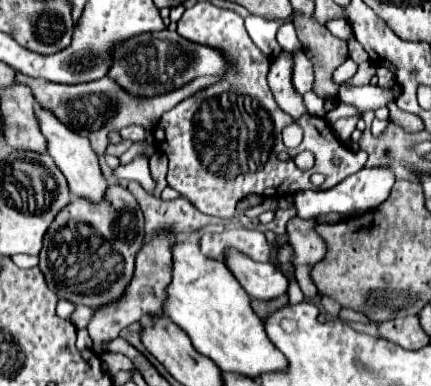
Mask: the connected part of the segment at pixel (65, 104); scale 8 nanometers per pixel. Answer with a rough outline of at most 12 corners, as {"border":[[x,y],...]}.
{"border":[[16,73],[34,99],[96,155],[108,133],[150,129],[182,99],[216,83],[198,77],[158,97],[128,95],[110,77],[58,85]]}

